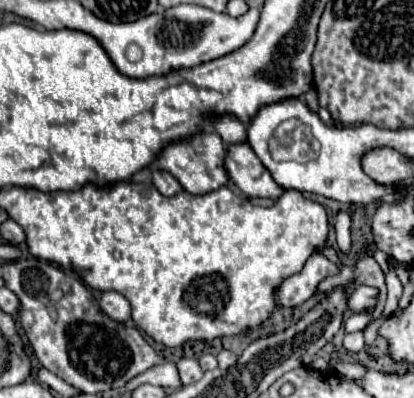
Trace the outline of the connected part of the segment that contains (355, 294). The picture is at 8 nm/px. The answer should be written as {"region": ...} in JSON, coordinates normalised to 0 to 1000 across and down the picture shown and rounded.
{"region":[[[855,721],[841,741],[841,781],[874,786],[908,761],[913,726],[908,721]]]}

